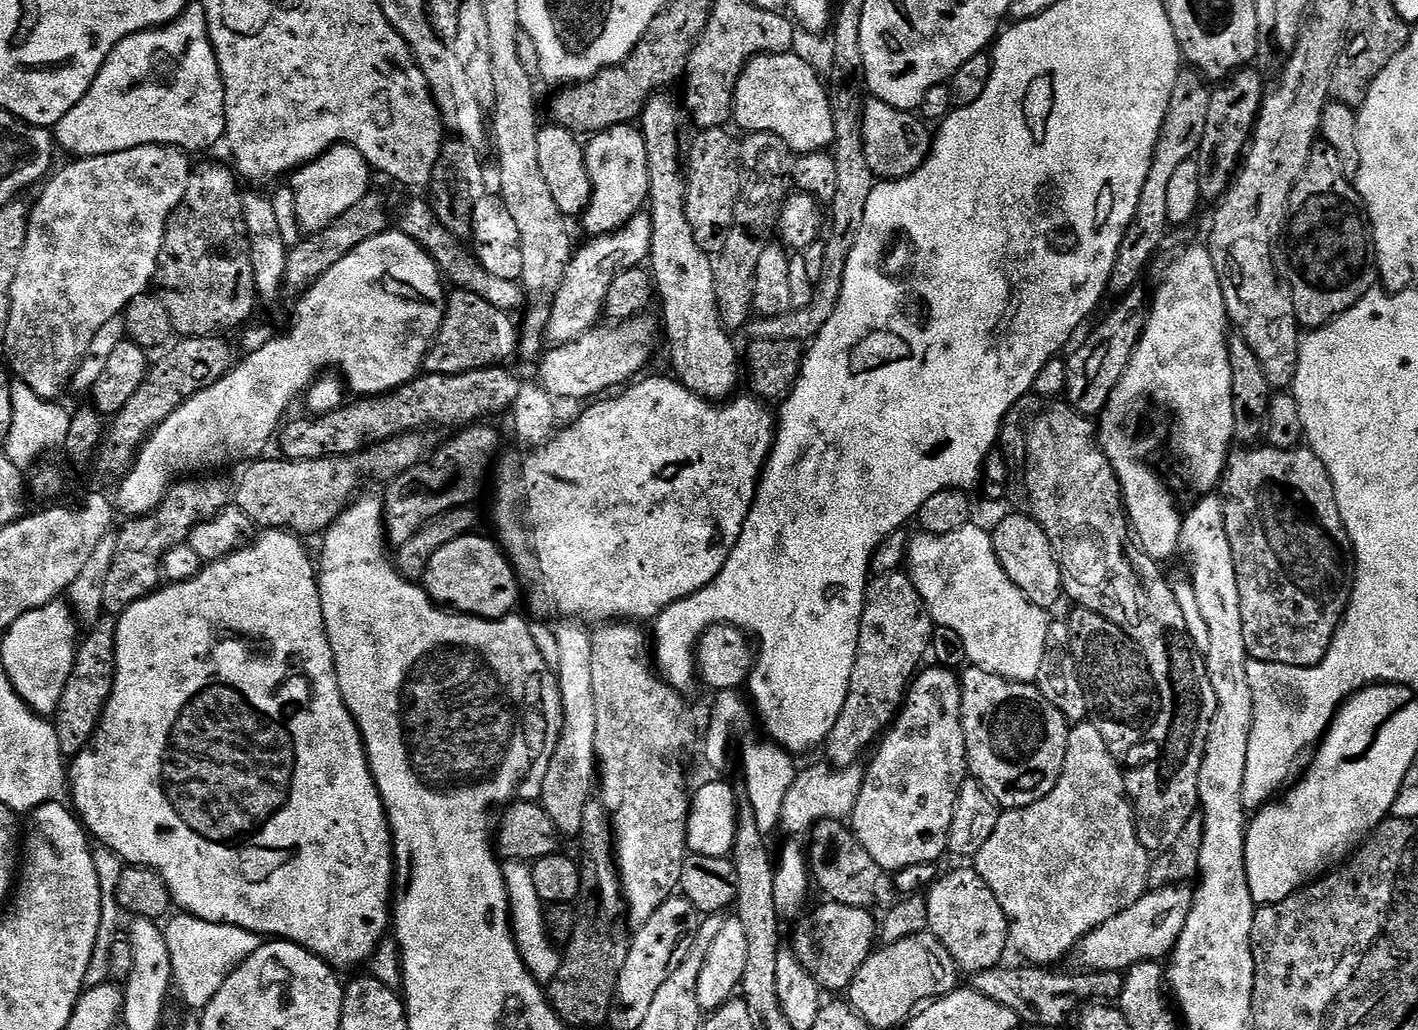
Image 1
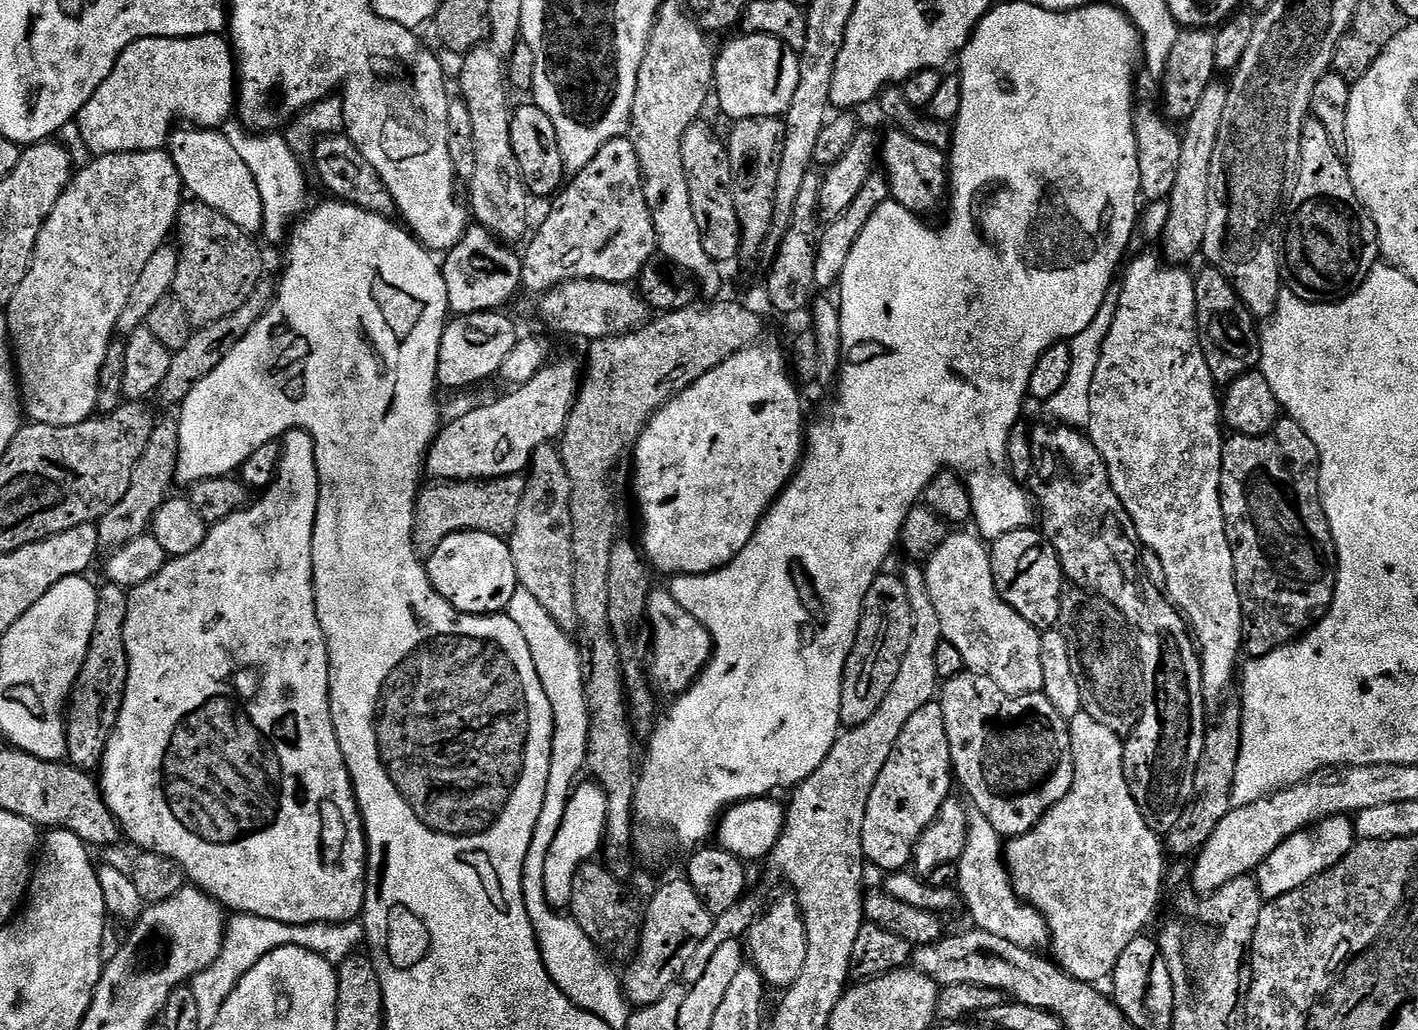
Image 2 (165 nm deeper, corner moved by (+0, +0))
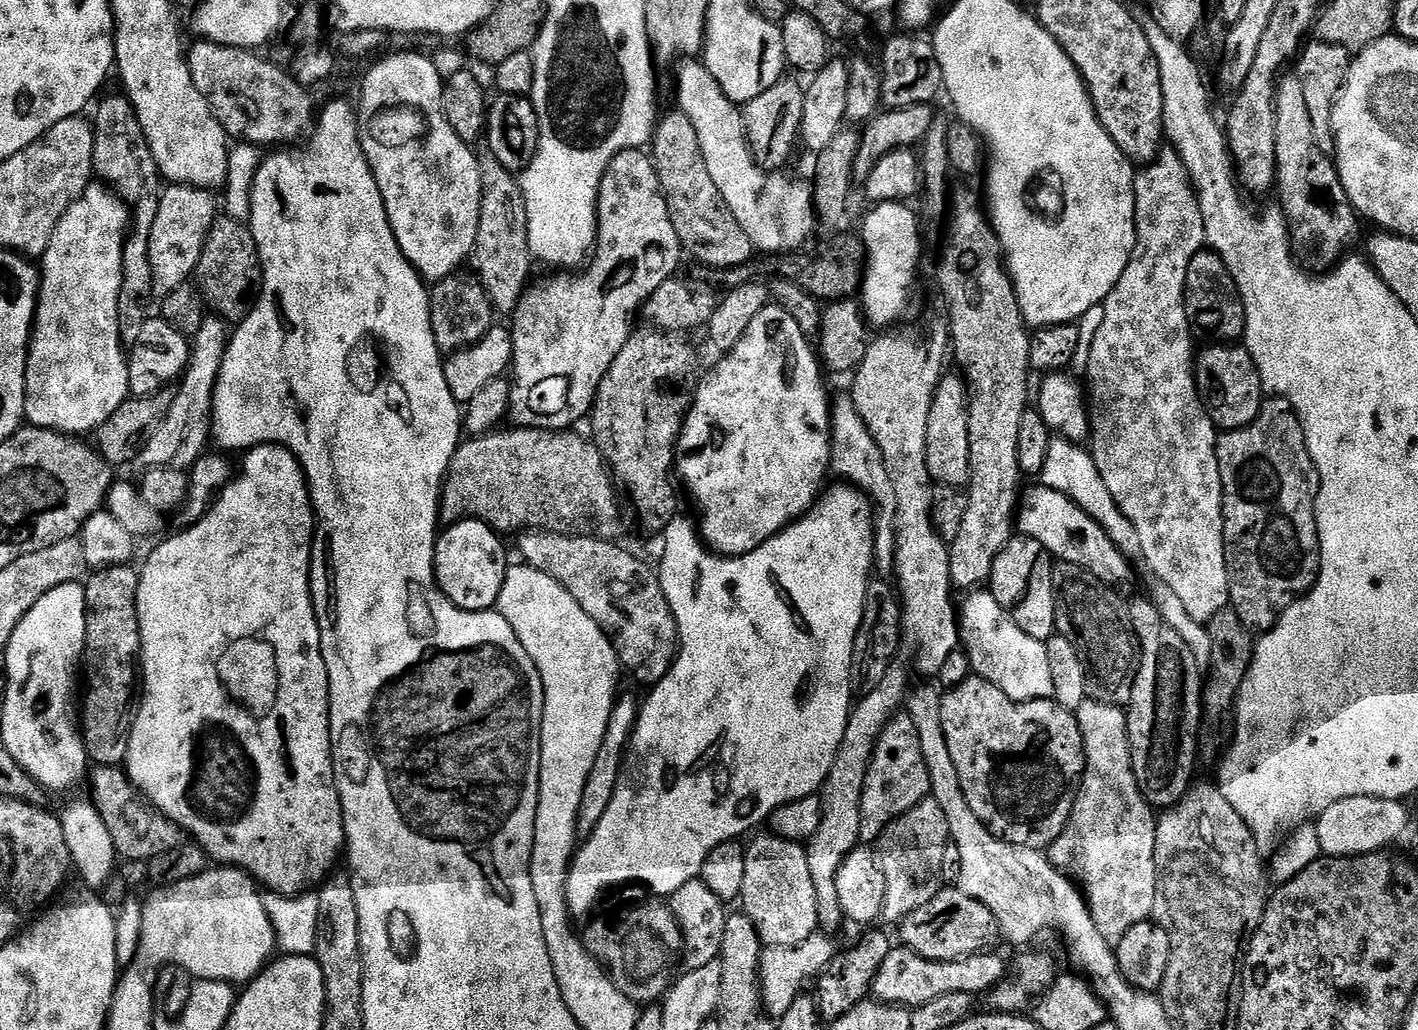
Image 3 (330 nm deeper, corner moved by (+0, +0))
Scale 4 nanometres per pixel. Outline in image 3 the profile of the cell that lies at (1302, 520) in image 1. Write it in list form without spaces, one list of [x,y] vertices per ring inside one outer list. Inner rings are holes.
[[[1268,398],[1261,403],[1260,412],[1252,424],[1235,430],[1224,430],[1216,438],[1216,457],[1220,463],[1220,481],[1222,482],[1222,510],[1224,511],[1224,553],[1226,554],[1226,570],[1228,571],[1228,599],[1231,611],[1238,614],[1242,626],[1246,626],[1253,634],[1263,634],[1276,625],[1278,618],[1300,597],[1306,595],[1320,573],[1320,536],[1316,533],[1316,499],[1320,489],[1320,475],[1310,458],[1310,450],[1306,446],[1304,431],[1300,419],[1290,402],[1279,398]]]

